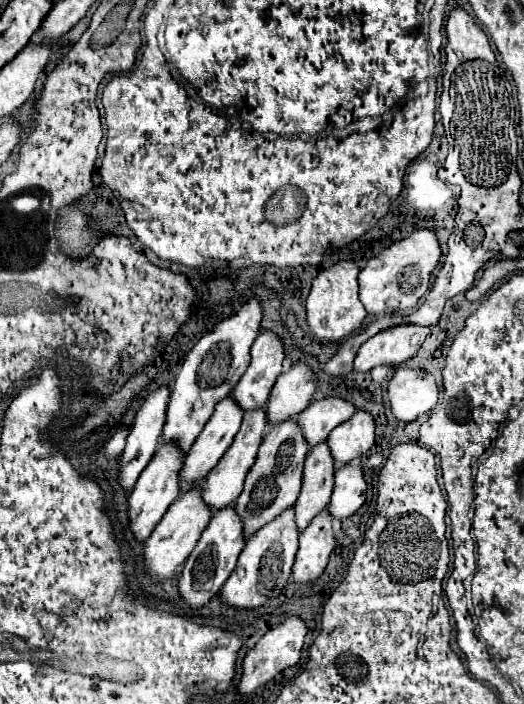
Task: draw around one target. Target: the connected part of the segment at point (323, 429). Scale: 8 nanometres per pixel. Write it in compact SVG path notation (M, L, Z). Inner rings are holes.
M318 397L296 417L296 423L308 443L308 449L326 441L328 433L336 425L348 421L354 411L356 407L340 397Z

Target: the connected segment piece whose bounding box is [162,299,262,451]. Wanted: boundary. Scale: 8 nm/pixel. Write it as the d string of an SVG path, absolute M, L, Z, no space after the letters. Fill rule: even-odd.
M250 299L246 305L240 307L236 315L218 323L214 331L204 335L192 347L192 351L186 355L186 361L176 381L172 383L170 401L166 409L166 423L162 429L162 443L172 443L180 451L188 451L192 447L198 433L212 417L214 407L230 393L234 381L238 381L238 377L242 377L242 373L246 371L246 365L250 363L250 345L258 337L260 321L262 307L258 299Z

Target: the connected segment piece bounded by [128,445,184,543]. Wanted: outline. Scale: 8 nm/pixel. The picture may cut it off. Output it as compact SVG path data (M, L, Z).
M158 445L152 461L138 477L136 487L132 495L128 497L128 521L130 521L130 529L136 541L144 543L150 537L154 527L160 523L160 519L168 511L170 503L174 503L174 499L180 495L178 493L178 469L182 467L182 457L184 453L174 453L174 449L166 449L166 445Z

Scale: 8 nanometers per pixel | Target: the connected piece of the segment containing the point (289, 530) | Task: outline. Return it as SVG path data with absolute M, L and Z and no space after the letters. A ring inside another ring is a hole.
M292 507L286 509L278 519L264 525L250 541L246 541L238 565L220 589L220 601L236 609L258 609L270 599L278 597L290 579L294 557L298 551L298 529L294 525Z

